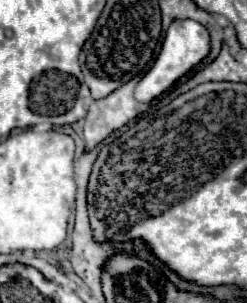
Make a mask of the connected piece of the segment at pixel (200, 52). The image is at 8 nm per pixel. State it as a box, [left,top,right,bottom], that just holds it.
[134,20,210,102]

